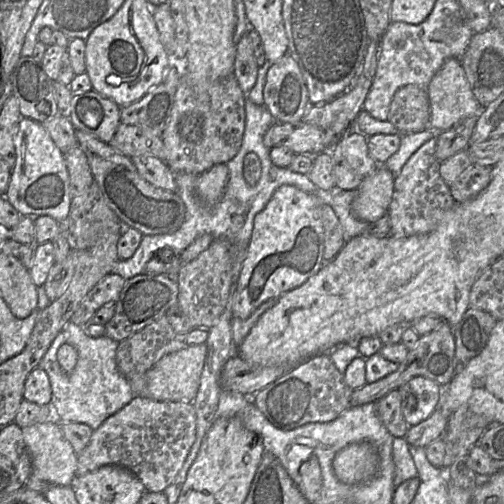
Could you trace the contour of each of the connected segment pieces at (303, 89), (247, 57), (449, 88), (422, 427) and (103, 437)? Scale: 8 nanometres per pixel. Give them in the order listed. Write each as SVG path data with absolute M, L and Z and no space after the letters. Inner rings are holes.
M290 54L284 55L268 69L263 89L263 99L264 106L280 123L302 121L307 108L312 105L308 99L308 89L300 67Z
M246 32L236 45L236 57L234 62L234 75L244 93L248 93L254 86L258 64L255 60L251 38Z
M459 58L447 59L431 79L427 93L430 102L429 129L437 133L450 129L459 120L479 116L483 107L471 91L464 68Z
M437 407L429 418L409 427L405 440L410 446L425 448L428 444L443 436L448 424L449 415Z
M135 396L93 430L87 446L77 453L76 476L105 465L131 470L148 492L164 492L171 485L196 439L196 413L191 402L156 401Z

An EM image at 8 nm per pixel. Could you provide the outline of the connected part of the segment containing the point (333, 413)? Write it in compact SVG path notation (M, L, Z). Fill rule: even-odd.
M329 353L311 357L252 396L252 402L275 427L292 430L310 422L330 422L349 406L350 388Z

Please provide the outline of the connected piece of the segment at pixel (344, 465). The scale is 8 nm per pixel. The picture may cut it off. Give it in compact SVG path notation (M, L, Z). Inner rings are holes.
M353 443L339 450L332 462L335 476L345 484L364 482L376 473L378 454L367 443Z

